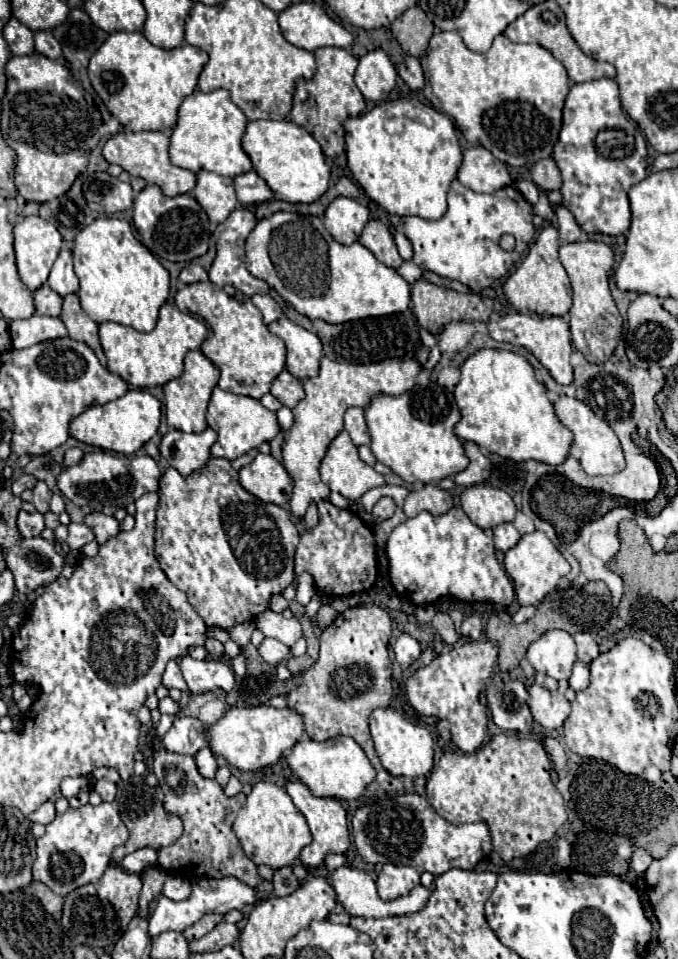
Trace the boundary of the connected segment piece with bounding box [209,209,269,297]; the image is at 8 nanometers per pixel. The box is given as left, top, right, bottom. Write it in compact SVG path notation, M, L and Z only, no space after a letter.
M235 209L229 219L225 219L225 223L217 225L215 229L215 237L217 237L217 257L209 269L209 281L215 283L215 285L233 285L235 289L239 289L241 293L245 295L255 295L255 293L261 293L261 295L267 295L269 291L269 285L257 277L253 277L247 267L245 267L245 239L247 235L253 231L253 227L257 225L257 219L251 211L247 209Z

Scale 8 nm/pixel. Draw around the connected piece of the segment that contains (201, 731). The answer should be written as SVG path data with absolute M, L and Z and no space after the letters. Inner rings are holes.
M179 715L173 721L173 727L165 733L163 745L173 753L195 755L201 747L207 745L207 731L197 717Z

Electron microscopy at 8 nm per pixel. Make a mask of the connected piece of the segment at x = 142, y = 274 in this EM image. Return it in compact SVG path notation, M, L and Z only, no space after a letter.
M117 217L95 219L75 237L73 261L81 283L81 307L95 323L115 321L143 333L155 329L159 307L169 297L169 271L135 239L129 221Z

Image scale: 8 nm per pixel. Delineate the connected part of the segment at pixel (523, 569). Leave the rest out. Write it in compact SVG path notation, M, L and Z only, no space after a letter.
M541 531L523 535L521 541L517 543L517 547L513 547L505 553L503 563L505 563L507 575L513 581L517 601L521 605L533 605L533 607L537 607L545 599L545 595L549 595L557 587L559 579L571 571L571 565L567 563L567 559L557 551L557 547L551 543L551 539Z

